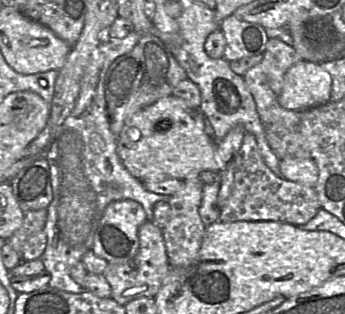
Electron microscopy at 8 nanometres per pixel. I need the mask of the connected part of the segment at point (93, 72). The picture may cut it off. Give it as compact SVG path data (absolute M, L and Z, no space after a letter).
M132 31L127 37L98 44L84 70L73 110L49 138L45 159L50 166L53 199L47 207L48 216L43 230L47 244L40 259L50 274L50 287L76 294L85 291L71 278L70 270L92 249L99 221L110 202L134 200L143 206L146 220L153 221L155 204L167 202L171 196L146 190L143 183L129 173L117 154L116 138L109 125L104 92L107 70L116 58L130 52L140 38L137 32Z

